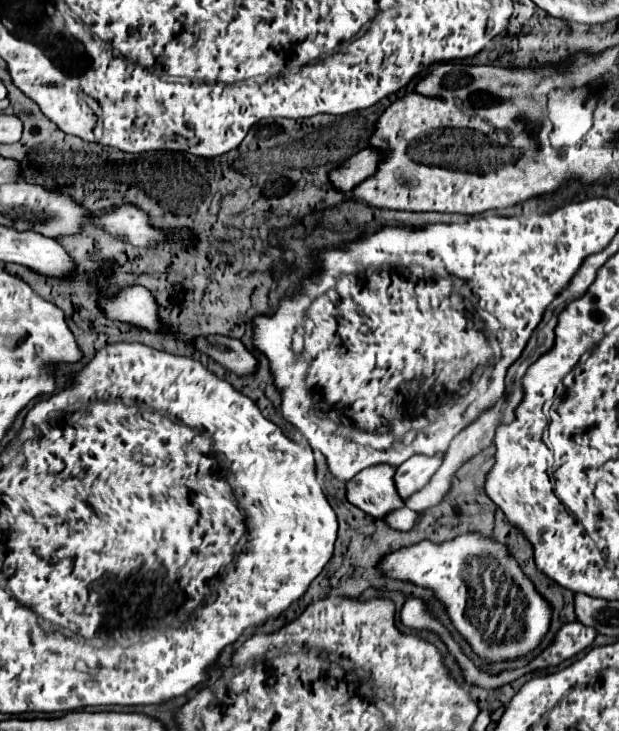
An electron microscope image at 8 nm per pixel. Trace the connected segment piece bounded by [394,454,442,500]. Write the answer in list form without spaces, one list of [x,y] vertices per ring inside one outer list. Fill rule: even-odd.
[[[416,454],[416,456],[408,458],[404,464],[400,464],[394,474],[394,484],[398,488],[398,496],[402,496],[402,500],[406,500],[410,494],[424,488],[440,464],[442,464],[442,456],[428,458],[422,454]]]

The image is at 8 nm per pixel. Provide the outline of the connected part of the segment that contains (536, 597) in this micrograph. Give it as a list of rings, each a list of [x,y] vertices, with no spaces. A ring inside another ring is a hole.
[[[466,534],[442,544],[424,540],[384,556],[380,570],[390,578],[432,588],[436,598],[444,602],[458,632],[488,662],[524,656],[548,632],[552,618],[550,604],[534,590],[508,550],[492,538]]]

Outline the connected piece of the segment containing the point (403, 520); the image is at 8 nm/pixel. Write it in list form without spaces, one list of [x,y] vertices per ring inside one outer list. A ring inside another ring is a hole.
[[[400,508],[398,512],[390,512],[390,516],[386,516],[384,520],[390,524],[390,528],[408,532],[410,528],[414,528],[414,524],[418,524],[418,514],[410,508]]]

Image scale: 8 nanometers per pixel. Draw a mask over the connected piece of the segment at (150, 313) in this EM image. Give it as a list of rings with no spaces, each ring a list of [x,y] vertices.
[[[130,286],[116,296],[102,300],[108,318],[118,322],[128,322],[138,328],[146,328],[150,332],[158,332],[160,320],[156,312],[156,300],[146,288]]]

